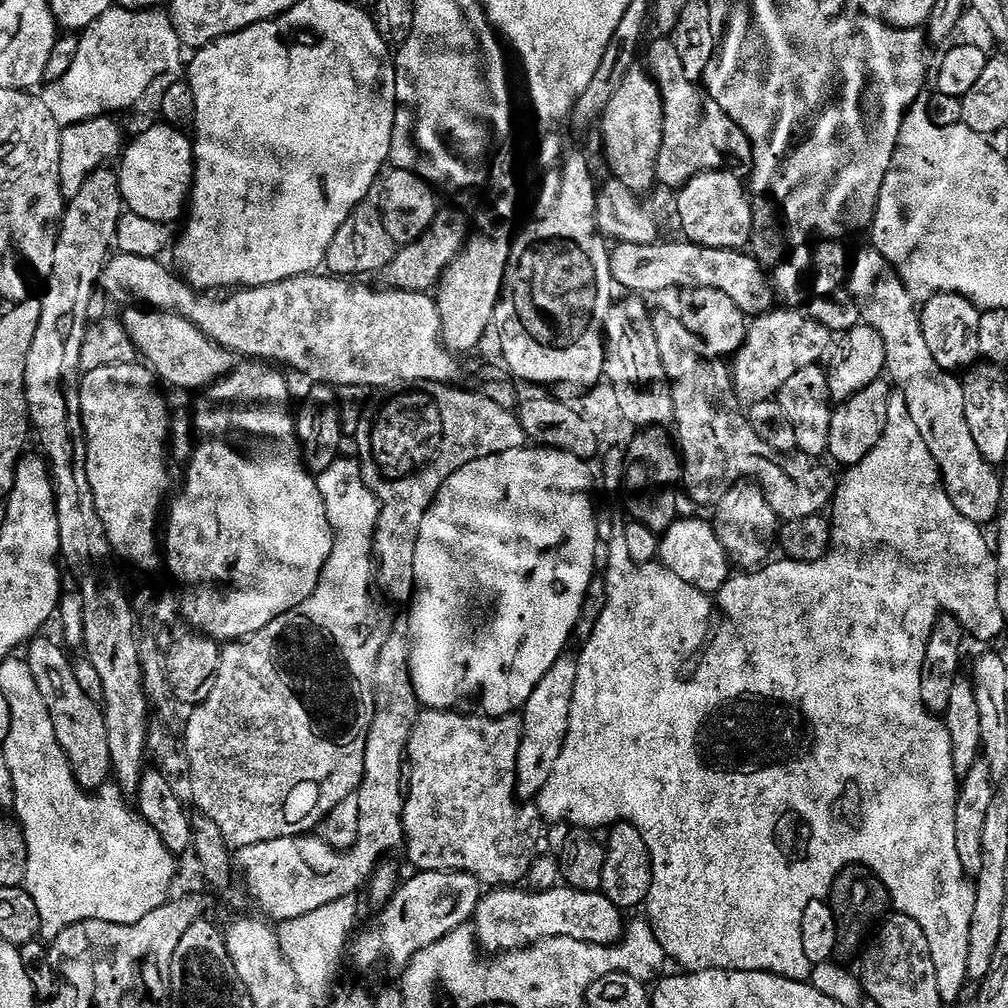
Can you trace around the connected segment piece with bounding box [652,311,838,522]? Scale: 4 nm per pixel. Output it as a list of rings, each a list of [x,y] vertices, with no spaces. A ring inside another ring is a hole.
[[[656,312],[652,317],[654,334],[658,338],[658,354],[662,354],[662,366],[666,370],[672,385],[672,401],[676,411],[674,429],[680,435],[678,451],[682,457],[682,484],[688,496],[696,504],[719,504],[735,484],[755,482],[766,494],[766,502],[781,521],[819,516],[832,503],[836,495],[837,477],[828,473],[828,468],[819,459],[803,454],[785,454],[776,452],[754,430],[748,427],[747,415],[742,411],[741,401],[736,398],[736,389],[732,386],[732,374],[729,365],[721,357],[712,355],[700,336],[695,336],[686,326],[682,326],[679,315],[668,312]]]

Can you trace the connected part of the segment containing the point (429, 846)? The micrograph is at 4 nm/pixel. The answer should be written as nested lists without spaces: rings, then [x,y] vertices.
[[[424,710],[416,719],[412,737],[408,739],[406,753],[410,771],[406,776],[406,795],[404,798],[404,848],[408,852],[408,860],[413,869],[421,872],[469,872],[479,878],[484,886],[516,886],[527,877],[532,861],[538,855],[536,847],[540,844],[540,824],[542,817],[539,808],[532,802],[521,802],[516,795],[516,759],[518,746],[522,742],[524,721],[519,715],[491,717],[487,714],[480,716],[459,716],[456,710]]]

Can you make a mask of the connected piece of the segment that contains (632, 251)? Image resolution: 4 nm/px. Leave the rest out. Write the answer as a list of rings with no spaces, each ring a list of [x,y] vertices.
[[[664,238],[655,244],[617,243],[608,258],[613,285],[617,289],[625,288],[623,291],[628,294],[668,292],[671,288],[722,290],[722,294],[731,298],[734,306],[738,306],[745,317],[755,318],[773,311],[775,304],[772,303],[777,303],[778,297],[769,273],[755,256],[744,250],[715,248],[677,240]]]

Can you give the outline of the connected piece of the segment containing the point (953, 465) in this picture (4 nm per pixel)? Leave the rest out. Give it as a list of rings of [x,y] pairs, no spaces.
[[[865,246],[857,256],[855,253],[851,257],[846,291],[854,298],[854,302],[858,302],[861,321],[878,330],[882,346],[886,346],[887,375],[906,398],[906,406],[910,406],[910,418],[914,418],[926,446],[930,446],[930,454],[934,454],[950,502],[954,502],[962,518],[970,518],[970,522],[981,526],[991,525],[1000,515],[1000,477],[997,469],[984,461],[982,450],[978,450],[978,445],[974,443],[974,434],[970,434],[970,426],[966,422],[961,381],[956,381],[957,377],[953,373],[947,372],[945,368],[938,366],[938,362],[934,362],[934,354],[930,354],[930,346],[926,346],[926,334],[922,334],[920,329],[917,301],[910,298],[902,278],[898,278],[896,267],[886,262],[878,249]]]

